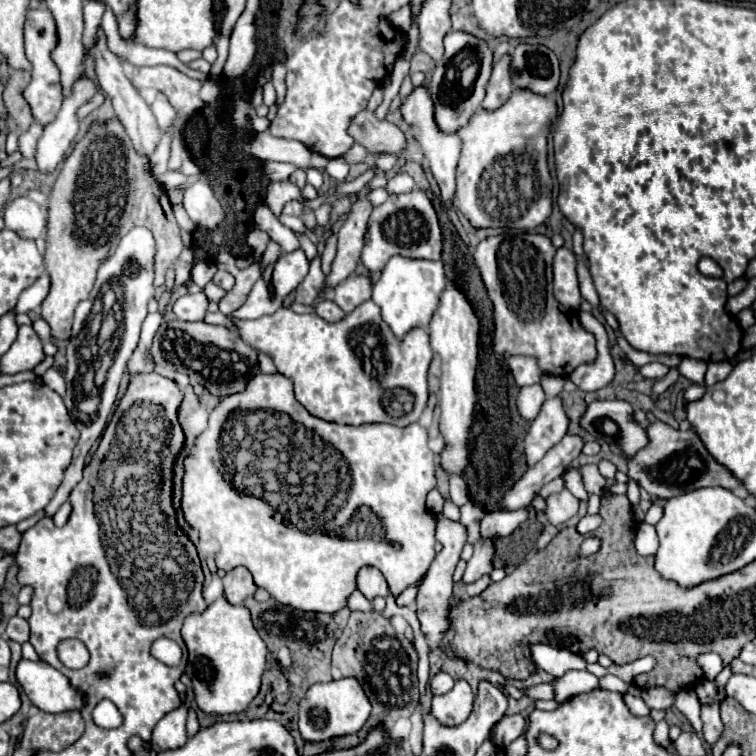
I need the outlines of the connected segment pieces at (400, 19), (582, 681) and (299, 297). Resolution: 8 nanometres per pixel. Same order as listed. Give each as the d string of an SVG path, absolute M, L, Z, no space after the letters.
M408 6L400 8L398 12L394 12L394 14L390 16L390 20L392 20L392 24L394 24L398 30L408 32L408 28L410 28L410 10L408 10Z
M570 670L568 674L564 674L562 678L554 680L554 690L556 690L556 698L558 702L564 702L576 694L582 692L590 692L598 688L598 678L586 670L578 672L578 670Z
M316 254L310 262L310 272L296 288L296 302L300 304L314 304L320 288L324 286L324 274L322 274L322 256Z

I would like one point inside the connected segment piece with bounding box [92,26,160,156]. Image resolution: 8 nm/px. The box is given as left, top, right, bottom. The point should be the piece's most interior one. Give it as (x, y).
(137, 119)

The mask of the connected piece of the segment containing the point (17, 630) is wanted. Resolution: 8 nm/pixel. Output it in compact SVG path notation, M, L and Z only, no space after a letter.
M12 616L10 622L8 622L8 626L6 626L6 634L8 634L8 638L12 638L12 640L18 642L18 644L28 642L28 638L30 638L28 620L22 620L22 618L18 618L18 616Z

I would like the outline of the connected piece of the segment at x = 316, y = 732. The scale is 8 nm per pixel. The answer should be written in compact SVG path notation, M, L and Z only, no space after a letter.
M342 678L326 684L314 684L300 700L300 722L298 722L300 734L304 740L314 740L314 742L332 736L354 734L368 720L370 708L372 706L368 704L368 698L364 696L364 690L360 688L360 682L356 678Z

